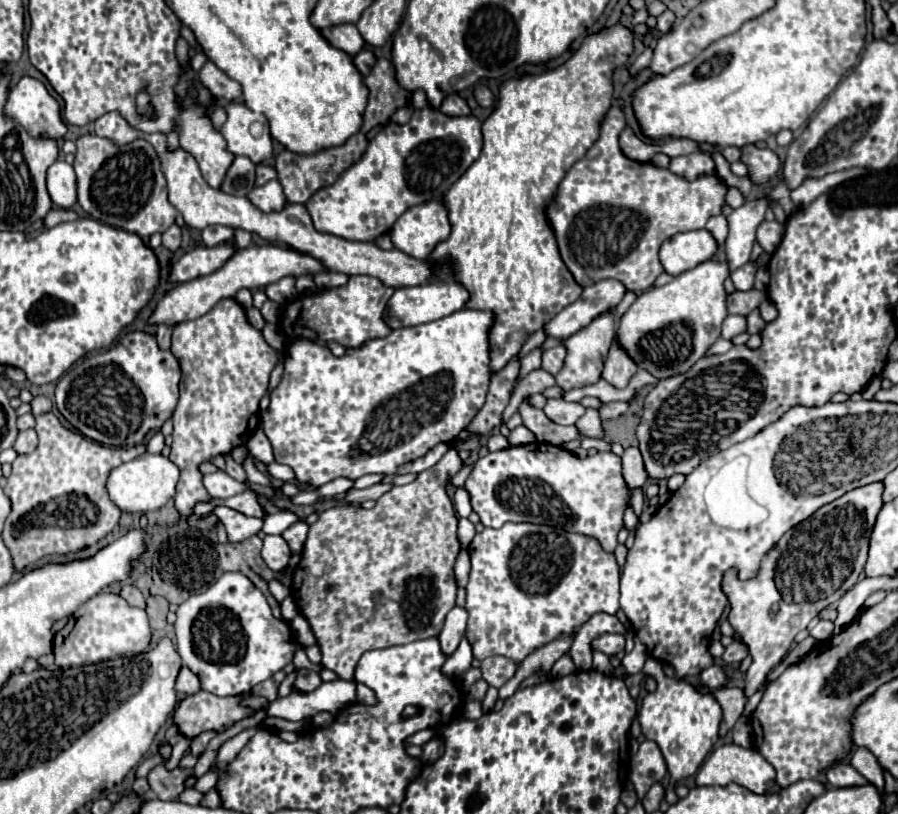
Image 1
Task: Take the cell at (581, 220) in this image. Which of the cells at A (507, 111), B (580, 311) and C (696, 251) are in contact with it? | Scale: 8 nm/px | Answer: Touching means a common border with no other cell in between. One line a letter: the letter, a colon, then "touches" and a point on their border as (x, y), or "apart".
A: touches (554, 196)
B: touches (608, 278)
C: touches (676, 234)

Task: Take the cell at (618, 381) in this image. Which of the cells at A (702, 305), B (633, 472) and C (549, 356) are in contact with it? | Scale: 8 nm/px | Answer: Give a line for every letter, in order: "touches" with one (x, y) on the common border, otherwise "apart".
A: touches (627, 352)
B: apart
C: apart

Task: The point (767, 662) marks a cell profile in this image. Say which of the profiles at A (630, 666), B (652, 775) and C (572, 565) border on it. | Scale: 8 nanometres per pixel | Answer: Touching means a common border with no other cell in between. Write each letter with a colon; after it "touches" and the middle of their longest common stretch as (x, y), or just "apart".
A: apart
B: apart
C: apart

